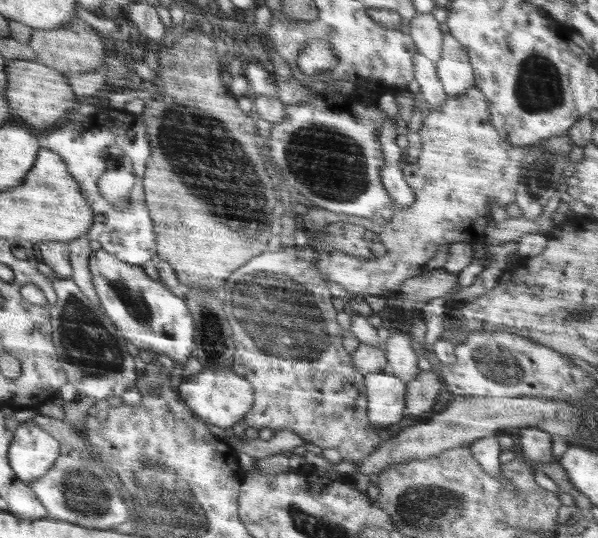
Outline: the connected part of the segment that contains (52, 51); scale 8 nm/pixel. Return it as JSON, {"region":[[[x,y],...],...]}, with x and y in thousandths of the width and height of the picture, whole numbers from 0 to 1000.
{"region":[[[120,32],[120,37],[97,54],[54,52],[47,84],[60,99],[65,115],[104,138],[147,136],[169,126],[176,117],[179,80],[171,76],[172,71],[152,46],[130,32]]]}

